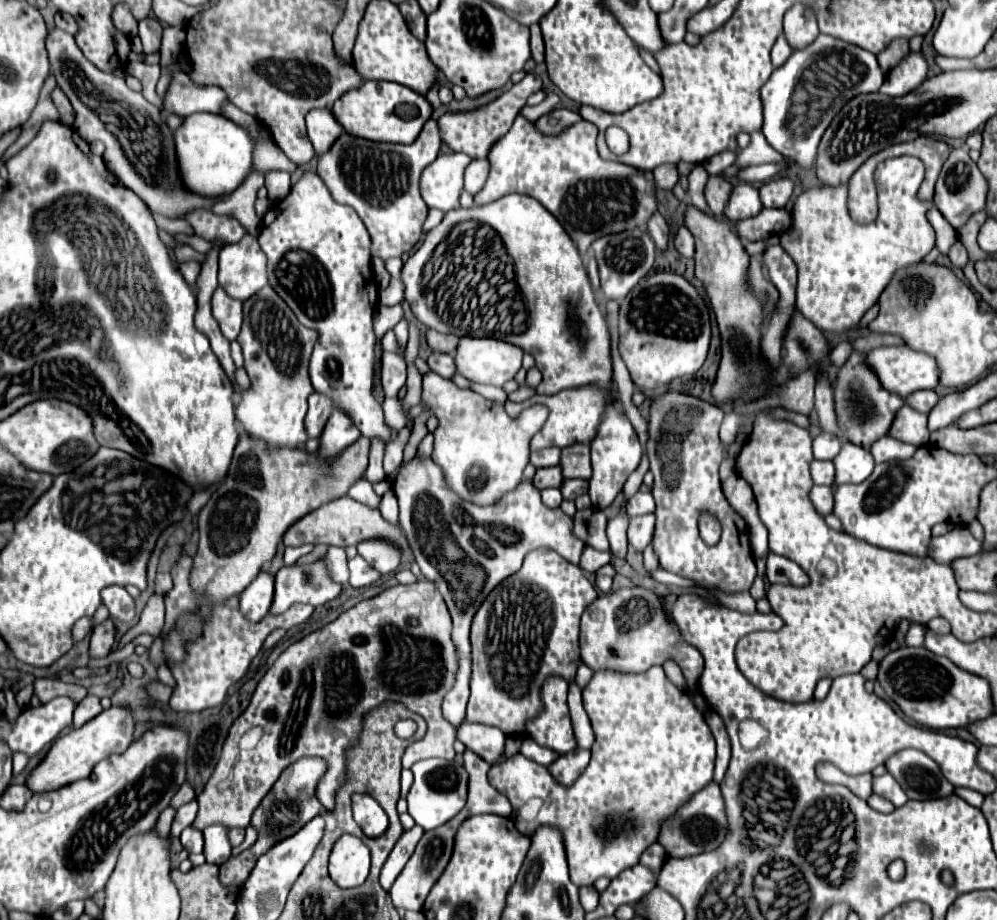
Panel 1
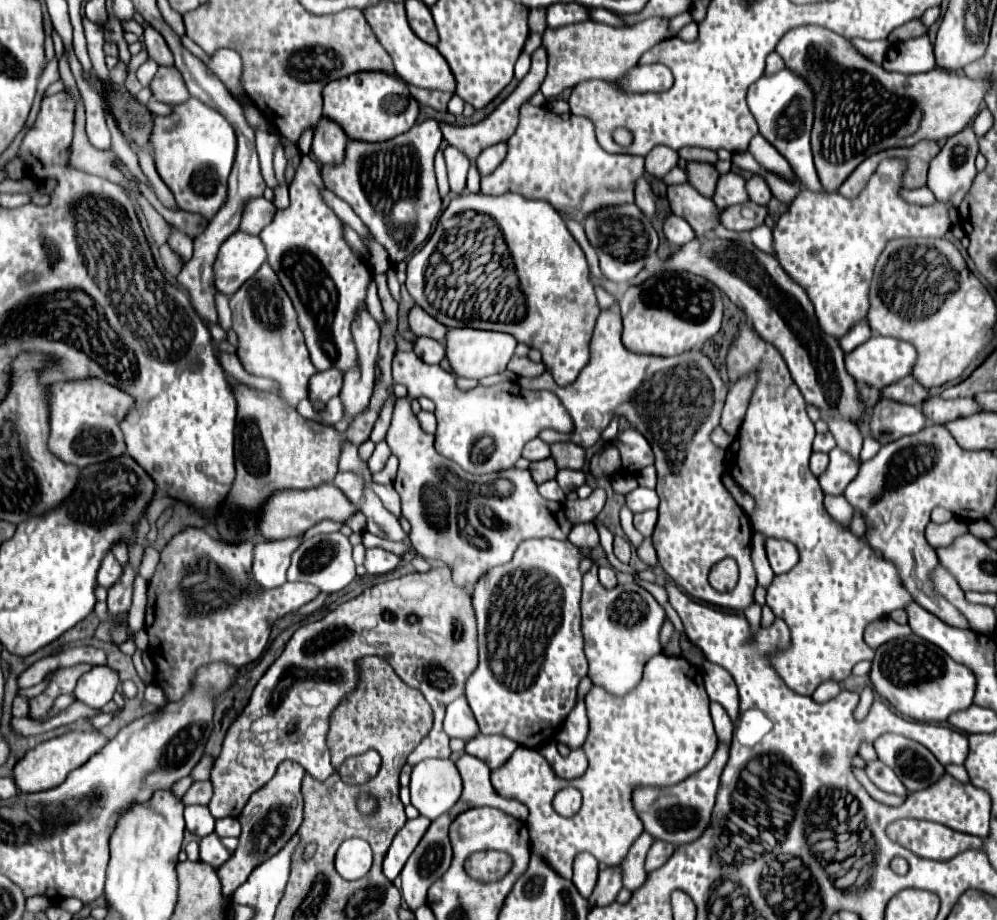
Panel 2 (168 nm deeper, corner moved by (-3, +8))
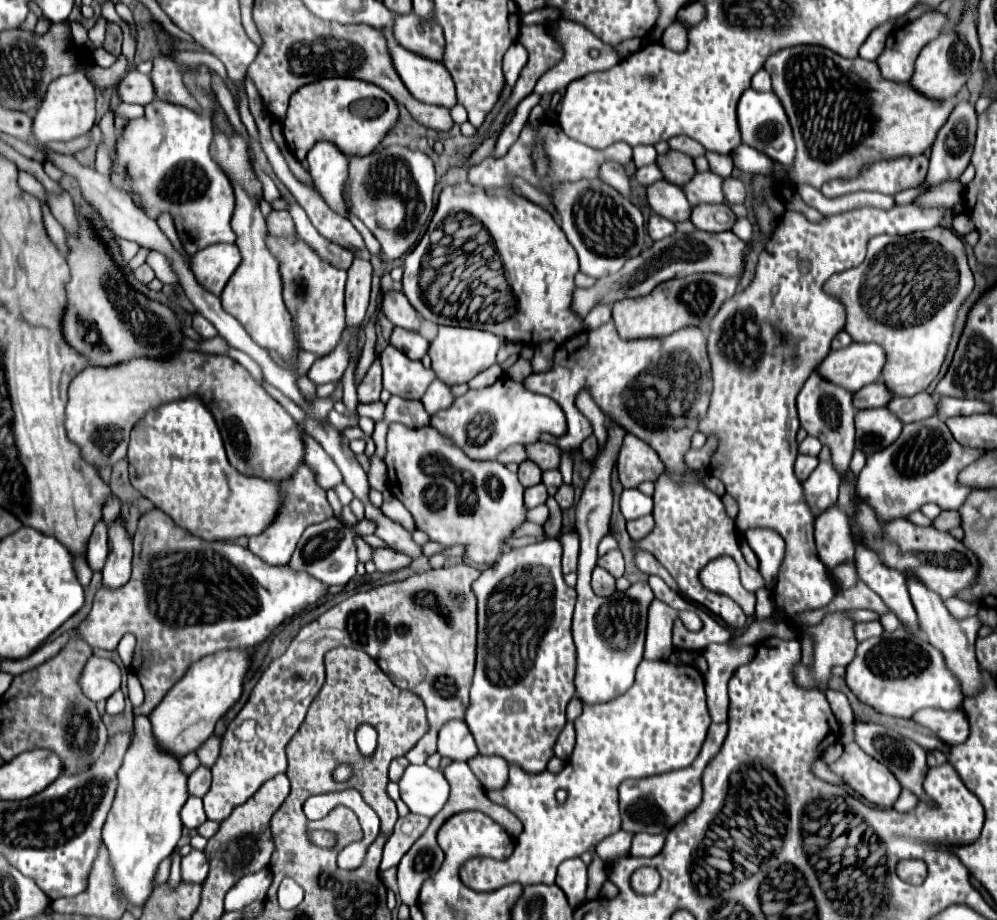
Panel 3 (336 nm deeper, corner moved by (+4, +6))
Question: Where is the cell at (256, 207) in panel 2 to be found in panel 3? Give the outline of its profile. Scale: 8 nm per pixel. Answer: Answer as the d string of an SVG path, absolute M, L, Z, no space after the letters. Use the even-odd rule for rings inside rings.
M154 100L146 106L142 118L126 124L116 148L116 166L112 166L112 182L126 192L138 192L150 218L160 212L172 214L178 236L190 256L216 242L236 242L236 232L230 226L236 196L228 176L210 156L212 140L214 126L208 114Z

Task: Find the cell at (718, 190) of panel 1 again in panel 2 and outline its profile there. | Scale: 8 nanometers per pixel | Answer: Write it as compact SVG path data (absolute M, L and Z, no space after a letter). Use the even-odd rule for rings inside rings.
M687 162L687 182L703 196L711 198L715 184L719 180L719 172L713 168L713 164L703 162Z

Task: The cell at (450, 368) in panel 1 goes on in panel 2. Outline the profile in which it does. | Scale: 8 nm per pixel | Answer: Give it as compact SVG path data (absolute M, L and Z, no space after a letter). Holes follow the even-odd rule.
M417 338L413 350L425 364L439 364L445 358L445 346L433 338Z

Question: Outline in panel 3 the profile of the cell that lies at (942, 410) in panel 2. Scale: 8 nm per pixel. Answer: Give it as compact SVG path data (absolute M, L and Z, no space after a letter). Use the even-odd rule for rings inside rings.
M920 392L916 396L896 396L892 398L892 402L888 404L888 408L904 422L904 424L910 424L910 422L920 422L924 418L930 418L930 416L936 416L936 410L938 410L938 398L936 396L930 396L928 392Z

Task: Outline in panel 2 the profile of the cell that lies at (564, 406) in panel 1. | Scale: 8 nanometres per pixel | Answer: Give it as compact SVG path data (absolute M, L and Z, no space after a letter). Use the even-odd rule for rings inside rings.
M617 308L605 310L599 314L593 338L591 338L591 354L589 362L577 376L577 380L565 388L557 386L551 372L543 372L535 378L519 378L519 386L527 390L551 390L559 396L563 406L573 418L575 430L571 434L543 430L539 438L547 444L553 442L573 442L581 448L591 448L599 442L601 432L609 426L609 422L619 416L625 418L637 432L641 432L655 452L655 468L657 468L657 494L661 498L659 504L659 522L653 532L653 546L659 556L661 568L693 598L703 600L707 604L729 608L729 610L745 610L753 604L753 590L757 586L755 570L751 562L751 522L749 516L739 508L733 496L725 490L721 482L721 472L725 470L725 454L719 446L709 440L709 434L719 424L719 416L725 404L727 386L723 384L717 368L701 350L687 350L679 356L649 356L635 354L621 344L621 316ZM723 558L735 558L739 564L739 582L731 592L717 592L709 586L707 574L713 564Z

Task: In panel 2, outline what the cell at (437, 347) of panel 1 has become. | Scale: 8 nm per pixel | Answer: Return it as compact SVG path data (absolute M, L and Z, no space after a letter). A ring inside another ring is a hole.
M413 306L409 310L407 318L409 318L409 328L415 336L429 336L429 338L435 338L439 342L445 342L447 328L441 322L437 322L435 318L427 316L427 312L423 312L423 308Z

